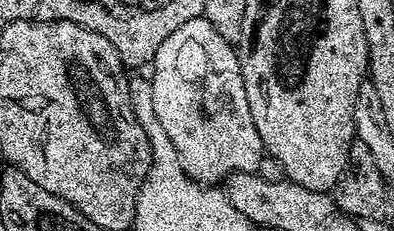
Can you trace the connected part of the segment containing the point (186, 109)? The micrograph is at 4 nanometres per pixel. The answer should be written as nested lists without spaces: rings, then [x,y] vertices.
[[[202,16],[186,20],[182,28],[158,44],[151,70],[154,116],[170,136],[182,168],[195,182],[220,184],[230,174],[258,170],[266,151],[258,128],[254,128],[254,116],[250,116],[240,55],[233,43],[218,36],[214,24]]]

